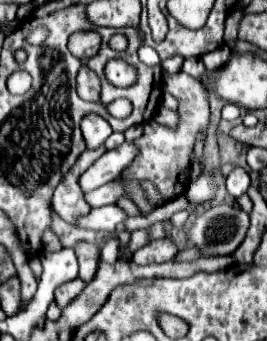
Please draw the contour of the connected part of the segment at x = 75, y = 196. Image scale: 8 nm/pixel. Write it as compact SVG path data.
M104 146L98 150L86 150L80 154L76 164L70 168L70 172L62 178L62 182L56 186L54 196L52 196L52 210L66 222L76 220L76 216L88 214L90 208L84 202L84 194L80 192L78 178L84 170L88 170L90 164L94 164L100 156L104 154Z

